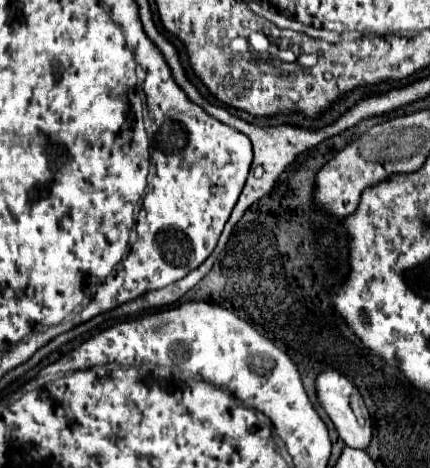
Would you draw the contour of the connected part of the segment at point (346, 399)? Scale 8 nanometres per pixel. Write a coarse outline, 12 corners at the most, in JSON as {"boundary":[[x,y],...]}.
{"boundary":[[336,370],[316,396],[344,444],[366,448],[372,420],[356,384]]}

